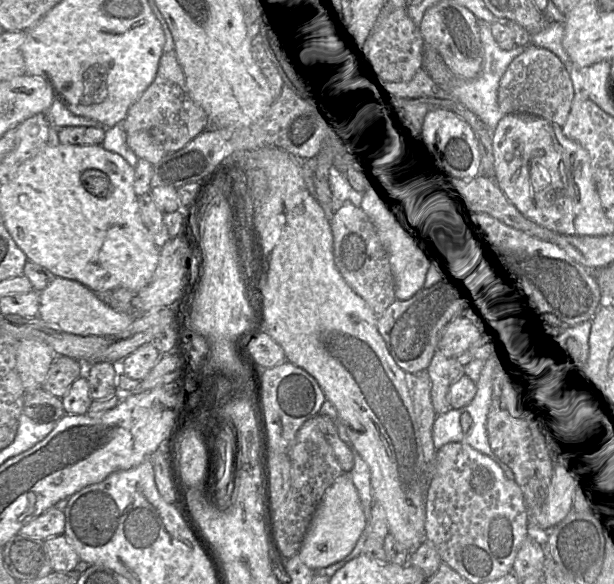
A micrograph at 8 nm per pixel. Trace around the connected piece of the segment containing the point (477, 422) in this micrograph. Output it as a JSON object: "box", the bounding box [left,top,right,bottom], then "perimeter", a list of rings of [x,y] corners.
{"box":[432,359,496,462],"perimeter":[[[491,359],[483,363],[479,380],[476,382],[477,391],[472,402],[461,409],[450,409],[442,415],[436,416],[432,439],[435,449],[438,451],[448,443],[468,444],[480,453],[492,458],[496,462],[496,455],[493,453],[487,435],[487,417],[492,400],[492,376]]]}

